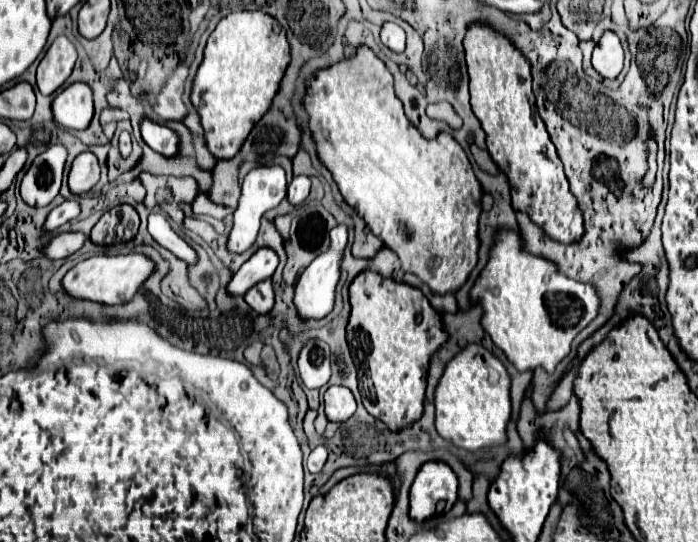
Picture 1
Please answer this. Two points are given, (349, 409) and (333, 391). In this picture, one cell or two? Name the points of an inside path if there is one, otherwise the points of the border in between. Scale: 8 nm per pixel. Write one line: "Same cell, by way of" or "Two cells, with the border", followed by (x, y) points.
Same cell, by way of (339, 404)

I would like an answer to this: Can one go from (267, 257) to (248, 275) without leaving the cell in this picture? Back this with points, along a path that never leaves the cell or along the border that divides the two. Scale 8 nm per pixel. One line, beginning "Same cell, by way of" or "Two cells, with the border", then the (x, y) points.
Same cell, by way of (260, 262)

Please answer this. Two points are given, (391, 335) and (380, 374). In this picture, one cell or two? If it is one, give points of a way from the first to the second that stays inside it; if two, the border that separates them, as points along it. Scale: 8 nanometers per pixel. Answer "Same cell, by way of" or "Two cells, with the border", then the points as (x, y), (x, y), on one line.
Same cell, by way of (378, 355)

